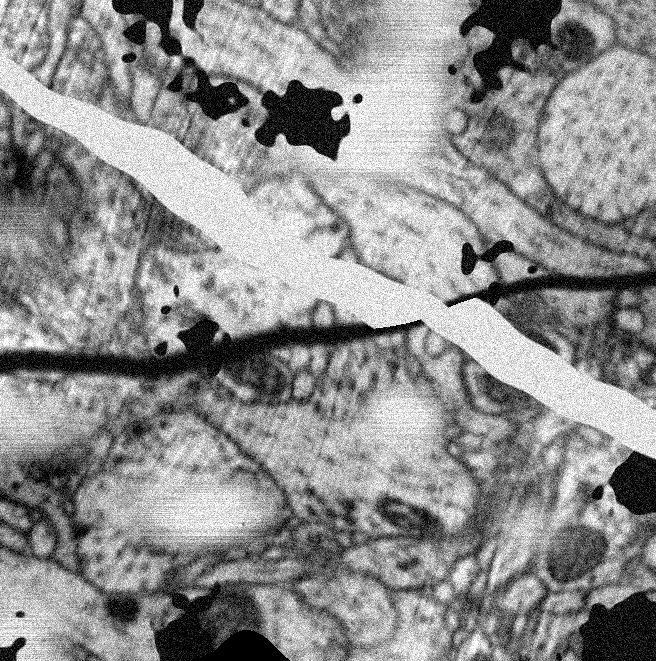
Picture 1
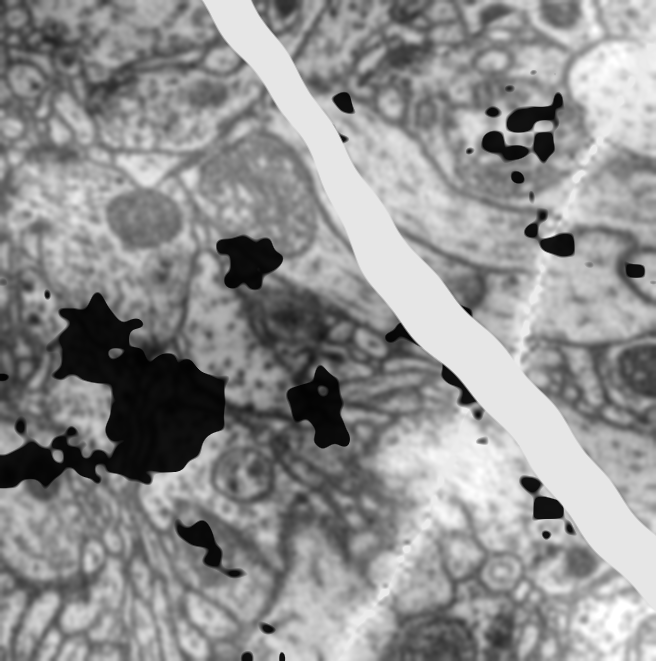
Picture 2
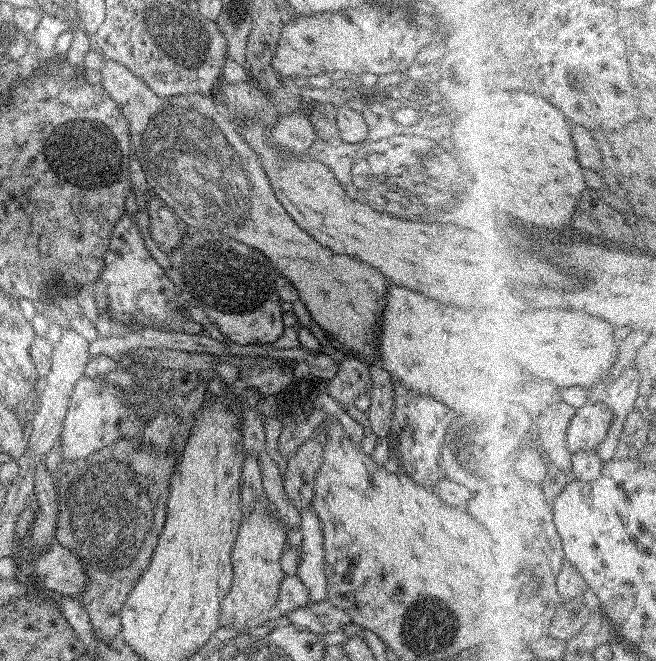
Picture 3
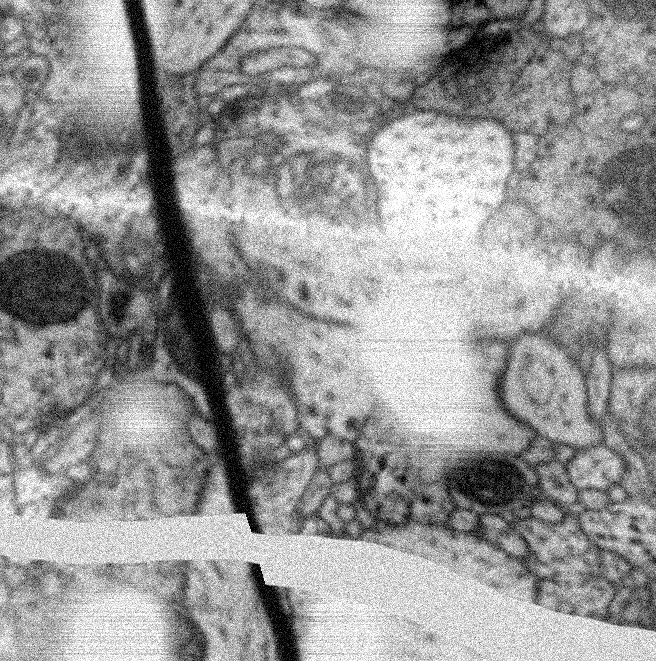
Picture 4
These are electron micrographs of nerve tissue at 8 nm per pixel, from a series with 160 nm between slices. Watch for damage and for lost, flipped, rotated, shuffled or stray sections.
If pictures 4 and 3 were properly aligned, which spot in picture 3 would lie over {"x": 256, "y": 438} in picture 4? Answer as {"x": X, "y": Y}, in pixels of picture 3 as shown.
{"x": 298, "y": 346}

